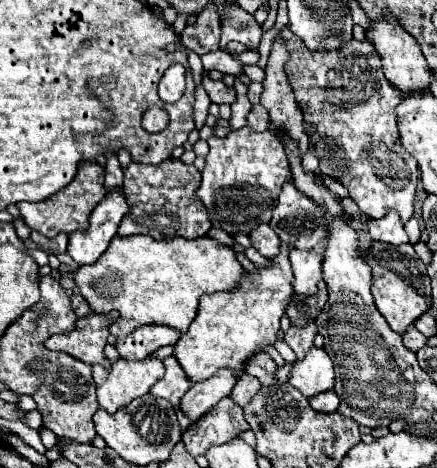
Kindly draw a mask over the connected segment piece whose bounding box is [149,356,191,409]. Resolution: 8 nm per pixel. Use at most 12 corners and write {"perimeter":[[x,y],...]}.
{"perimeter":[[175,356],[163,360],[165,376],[151,386],[149,394],[179,408],[191,388]]}

